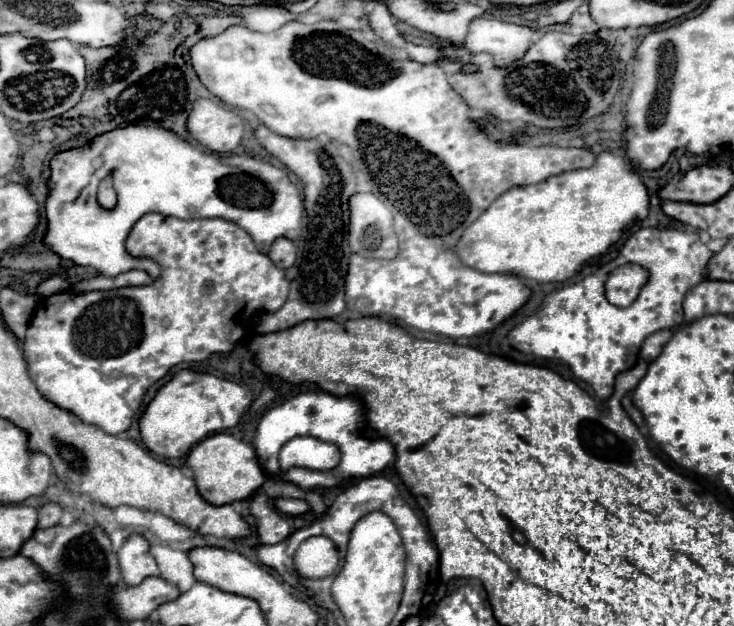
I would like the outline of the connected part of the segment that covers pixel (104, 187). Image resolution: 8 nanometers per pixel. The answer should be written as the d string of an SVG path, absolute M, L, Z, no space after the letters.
M106 176L106 178L100 182L98 200L100 200L100 204L104 204L104 208L114 208L114 204L116 204L116 192L114 192L114 188L112 188L112 178L110 178L110 176Z

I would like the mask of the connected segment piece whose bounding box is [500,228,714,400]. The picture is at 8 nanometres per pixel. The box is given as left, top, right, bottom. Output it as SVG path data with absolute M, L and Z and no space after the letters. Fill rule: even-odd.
M640 228L626 240L616 260L576 284L550 292L538 312L524 318L506 334L500 342L500 354L518 364L536 358L562 360L580 380L592 386L600 400L608 400L616 376L636 366L644 338L684 322L684 294L688 288L708 278L708 262L712 256L714 252L708 250L700 236L686 228ZM626 262L648 270L648 280L632 306L620 308L606 300L604 284L608 274Z

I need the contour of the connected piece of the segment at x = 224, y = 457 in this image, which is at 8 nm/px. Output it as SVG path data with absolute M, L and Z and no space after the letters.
M224 432L212 434L204 438L200 444L196 444L188 456L188 466L194 470L198 492L204 496L204 500L216 506L232 504L236 500L246 500L254 496L262 488L264 480L268 478L256 458L254 446L242 440L236 440L234 436Z

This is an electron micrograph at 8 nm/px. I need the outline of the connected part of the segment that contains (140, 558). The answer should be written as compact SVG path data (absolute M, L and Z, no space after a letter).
M132 534L124 540L122 548L118 550L118 562L122 580L128 586L136 586L148 576L160 576L158 564L150 554L150 544L140 534Z

